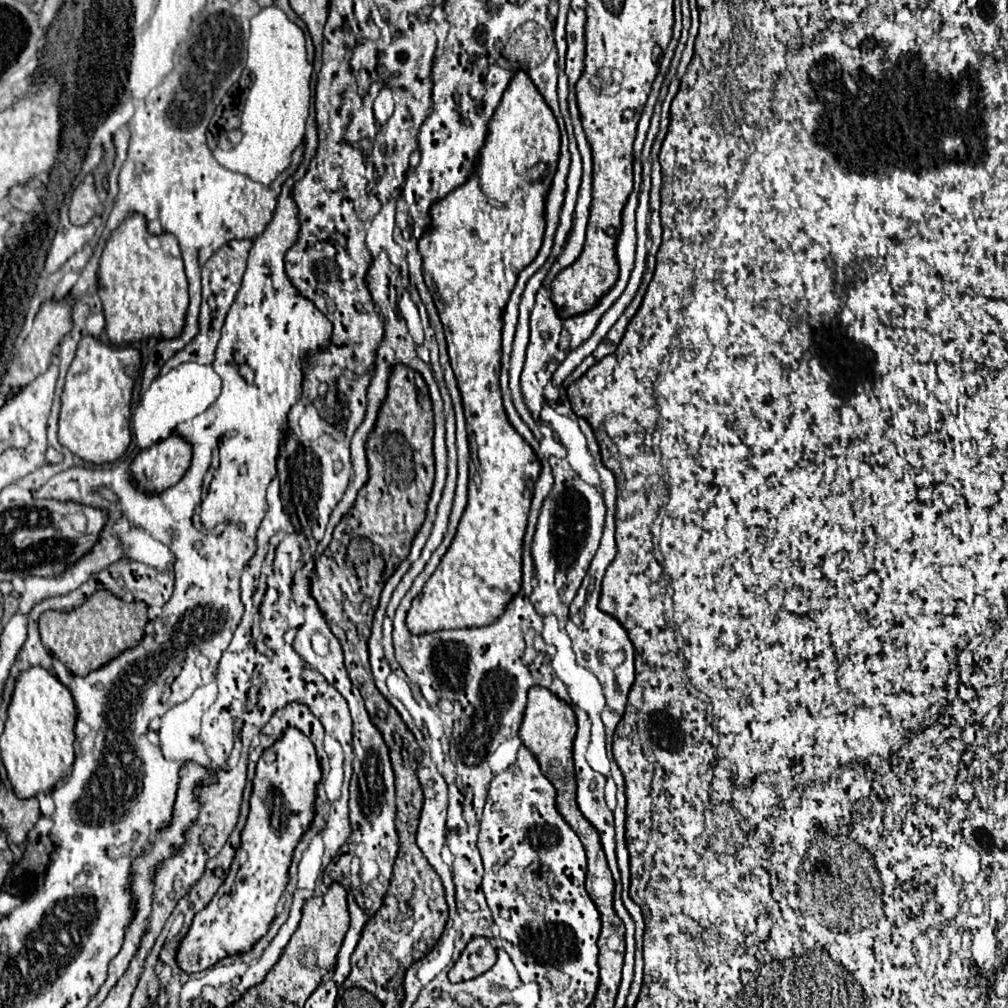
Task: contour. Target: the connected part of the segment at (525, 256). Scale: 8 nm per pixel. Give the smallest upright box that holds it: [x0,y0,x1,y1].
[407,70,559,634]

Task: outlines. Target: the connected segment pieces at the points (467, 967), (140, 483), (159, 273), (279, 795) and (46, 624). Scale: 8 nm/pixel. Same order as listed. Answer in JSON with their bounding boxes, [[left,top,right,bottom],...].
[[447,936,497,982],[129,434,191,494],[99,212,189,346],[175,728,321,974],[39,590,147,676]]

